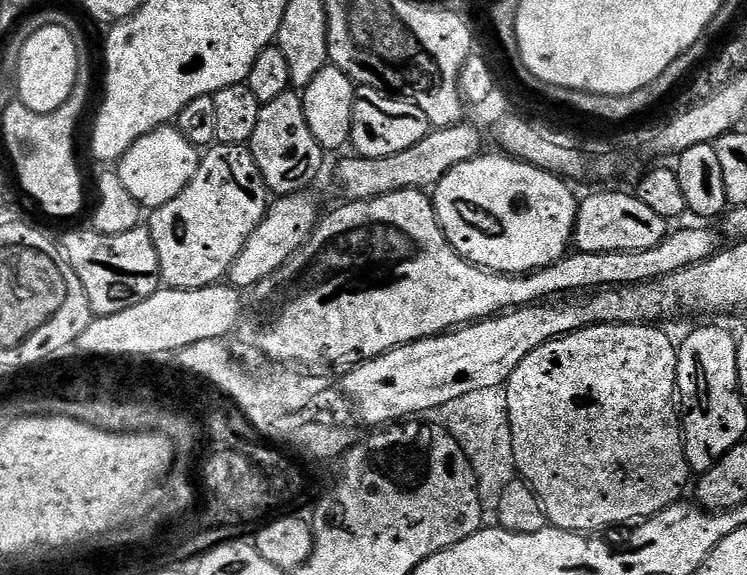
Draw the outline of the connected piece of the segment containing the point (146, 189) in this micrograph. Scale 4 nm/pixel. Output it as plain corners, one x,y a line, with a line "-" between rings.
165,126
156,128
138,138
130,150
118,162
118,171
122,178
122,186
130,190
130,194
137,202
141,209
155,210
170,198
177,196
194,178
196,168
200,164
201,153
187,138
185,138
180,129
175,126

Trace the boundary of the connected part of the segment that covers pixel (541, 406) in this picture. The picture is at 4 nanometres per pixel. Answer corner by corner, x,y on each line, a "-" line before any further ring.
595,324
557,340
538,346
510,374
506,389
508,391
508,408
510,434
513,436
513,456
519,479
529,484
540,499
548,524
553,528
561,528
567,532
596,534
608,530
611,524
631,525
658,514
662,509
677,503
688,484
690,469
684,453
684,434
682,416
678,411
678,393
676,391
676,357
677,345
663,332
663,327
651,324

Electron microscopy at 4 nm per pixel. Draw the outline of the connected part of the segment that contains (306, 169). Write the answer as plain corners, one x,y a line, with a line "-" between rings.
292,90
278,94
274,102
261,107
250,147
265,186
277,197
305,191
309,187
307,184
319,174
326,156
325,149
320,147
314,134
310,134
303,99

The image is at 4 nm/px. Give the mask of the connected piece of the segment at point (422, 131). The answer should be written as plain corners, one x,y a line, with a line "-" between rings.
357,87
354,94
354,114
352,115
350,137
350,148
355,155
366,158
386,158
386,154
398,154
398,150
410,150
410,146
422,142
422,138
426,138
429,131
430,125
426,114
422,114
422,110
418,110
418,106
387,92
379,92
376,88

